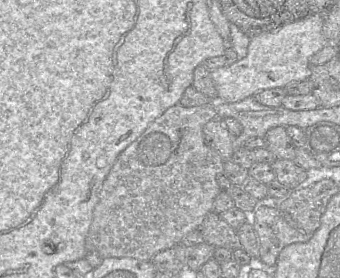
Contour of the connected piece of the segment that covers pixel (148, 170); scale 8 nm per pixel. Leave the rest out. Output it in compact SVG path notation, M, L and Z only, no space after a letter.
M213 102L194 107L174 105L119 154L101 186L88 233L103 259L128 257L151 261L156 253L180 244L182 238L197 230L205 216L213 211L214 200L222 191L217 178L223 174L225 161L206 144L203 127L216 117L218 114Z

